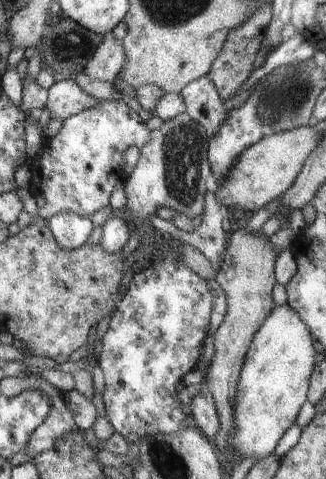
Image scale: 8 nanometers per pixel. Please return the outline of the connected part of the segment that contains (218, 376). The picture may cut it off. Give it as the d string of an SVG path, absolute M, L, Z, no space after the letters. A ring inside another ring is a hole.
M247 227L233 229L227 235L227 243L231 245L225 249L225 257L221 261L221 267L217 269L213 281L221 287L225 299L227 299L227 313L223 321L219 323L215 331L215 355L211 363L211 393L217 403L219 413L219 431L215 435L217 447L223 453L223 459L231 459L225 451L225 435L231 429L233 421L233 393L237 393L237 377L241 377L241 365L245 363L245 357L249 353L249 345L253 343L253 337L261 331L261 325L269 319L269 313L273 313L275 303L271 299L275 281L275 265L277 265L277 251L269 245L267 237L263 235L263 229L251 231Z

